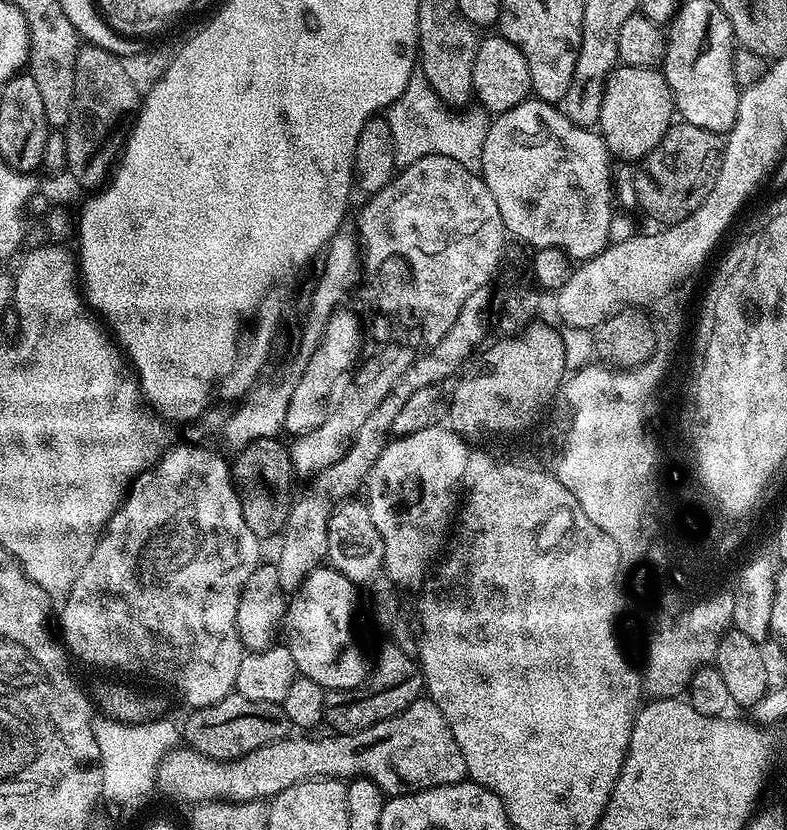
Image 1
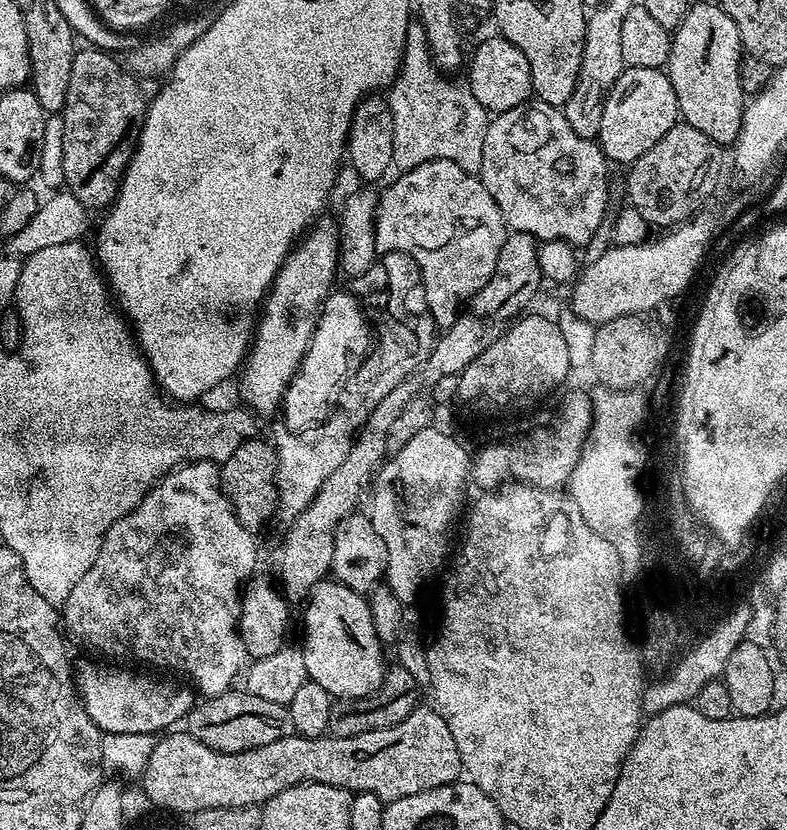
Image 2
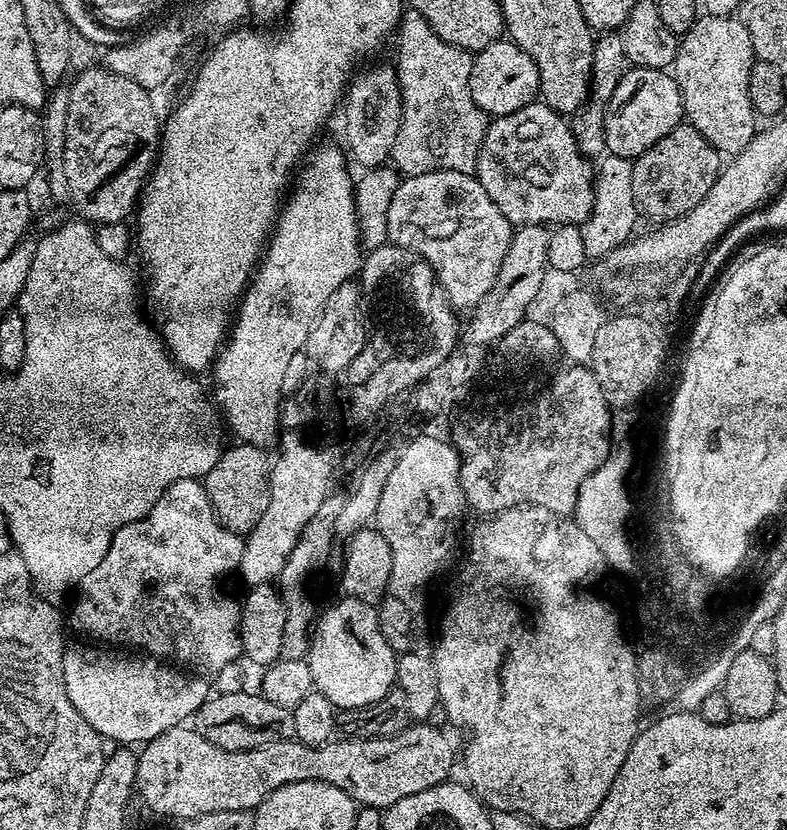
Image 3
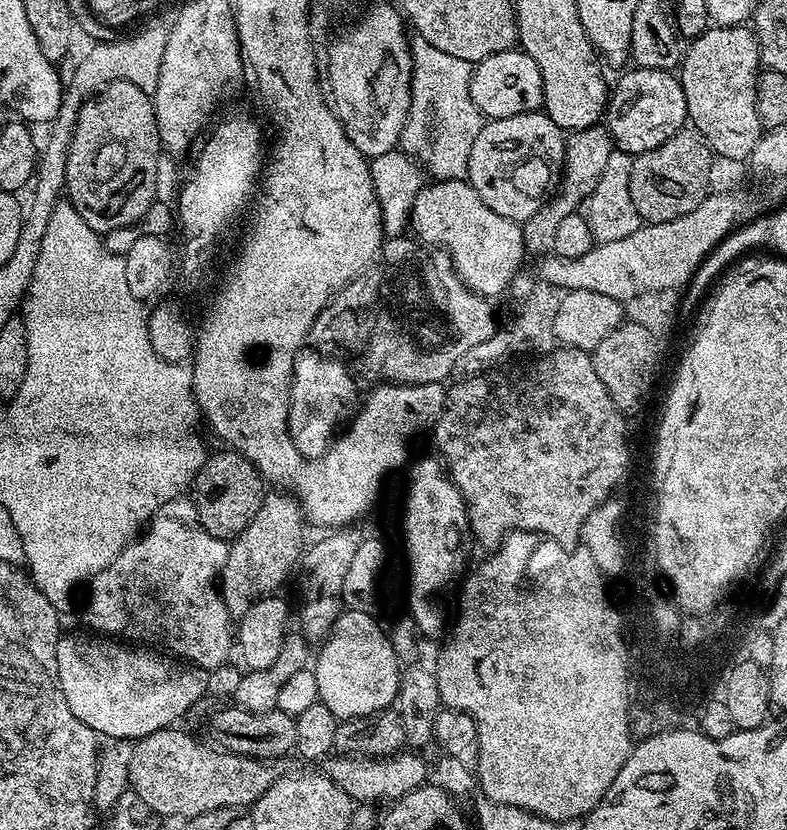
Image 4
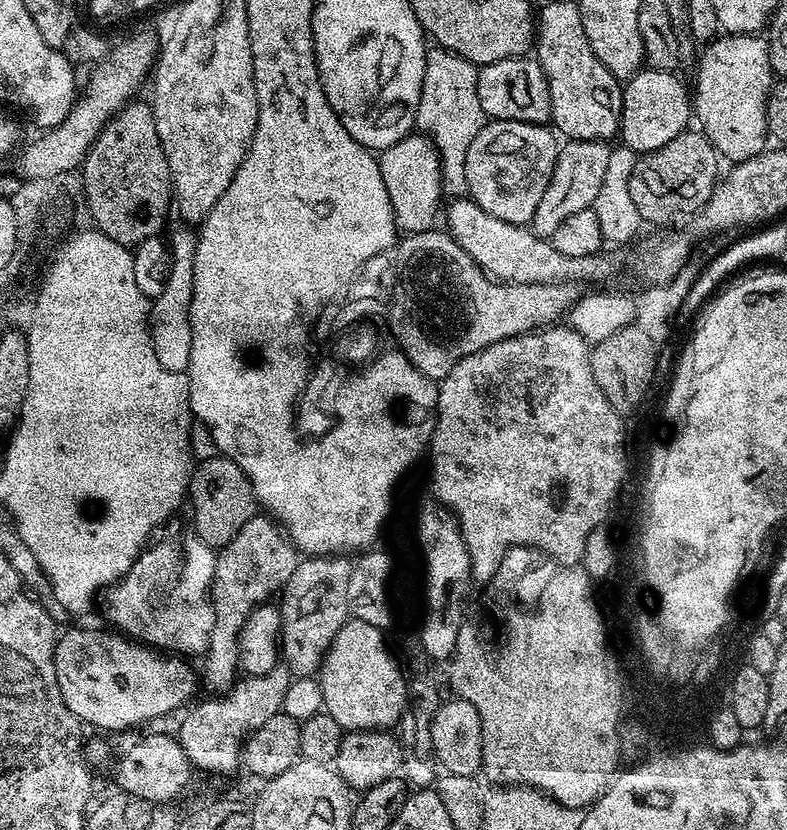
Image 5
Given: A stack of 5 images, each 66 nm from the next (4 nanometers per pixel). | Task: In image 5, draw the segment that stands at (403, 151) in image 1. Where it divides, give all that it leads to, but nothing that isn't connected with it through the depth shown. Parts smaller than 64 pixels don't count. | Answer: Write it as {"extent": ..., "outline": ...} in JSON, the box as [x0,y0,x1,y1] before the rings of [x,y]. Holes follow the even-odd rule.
{"extent":[416,49,488,200],"outline":[[[433,49],[427,51],[427,66],[423,74],[423,90],[416,111],[416,124],[436,145],[441,158],[441,191],[447,199],[453,200],[467,195],[466,153],[474,138],[484,129],[488,117],[482,110],[477,94],[477,65],[447,49]]]}

